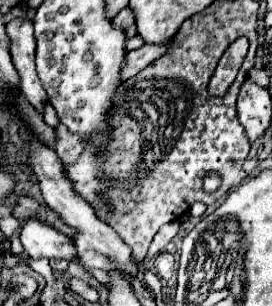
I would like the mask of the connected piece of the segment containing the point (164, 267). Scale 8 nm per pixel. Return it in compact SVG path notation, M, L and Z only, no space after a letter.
M160 252L156 258L156 274L162 280L168 280L172 276L172 268L174 268L174 256L170 252Z

